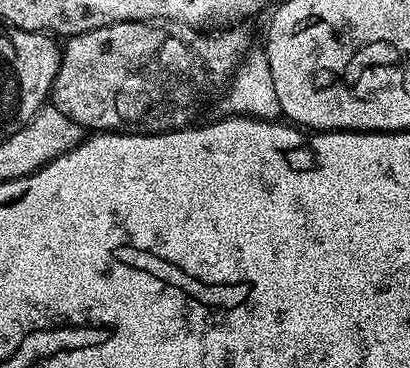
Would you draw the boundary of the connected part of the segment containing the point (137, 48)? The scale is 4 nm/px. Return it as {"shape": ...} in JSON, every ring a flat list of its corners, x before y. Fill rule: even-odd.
{"shape":[[145,20,116,22,112,26,100,26,100,30,88,30,88,34,71,36,62,48,62,61,54,79,52,107,72,118,72,122,84,130,95,133,129,130,153,134,193,125,202,107,217,96,219,99,230,87,234,71,251,51,250,36,242,30,238,26,227,27,217,34,185,26,171,30,161,23]]}

